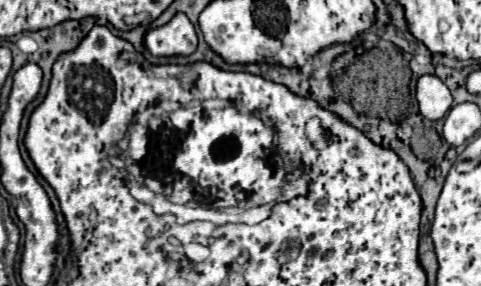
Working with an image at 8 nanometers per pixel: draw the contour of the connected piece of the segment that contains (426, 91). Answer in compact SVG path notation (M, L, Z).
M422 76L418 80L418 104L424 118L439 120L452 108L453 97L440 80L434 80L434 76Z

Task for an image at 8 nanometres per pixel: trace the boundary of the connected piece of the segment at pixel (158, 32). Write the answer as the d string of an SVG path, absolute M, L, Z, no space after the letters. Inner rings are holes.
M176 14L166 26L148 30L146 48L152 56L190 56L198 46L196 30L186 14Z

